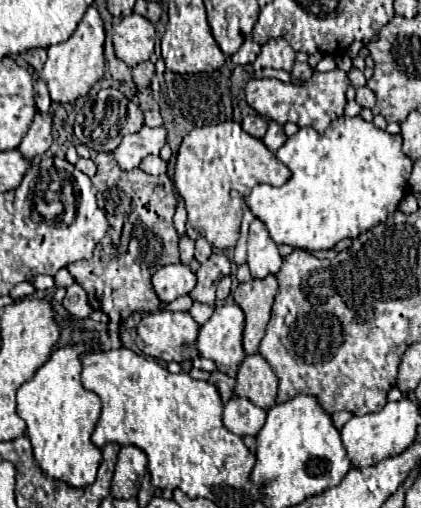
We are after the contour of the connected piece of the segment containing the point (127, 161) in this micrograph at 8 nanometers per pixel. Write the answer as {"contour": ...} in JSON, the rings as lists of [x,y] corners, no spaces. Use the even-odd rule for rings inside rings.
{"contour":[[[142,126],[140,132],[124,136],[122,144],[114,150],[114,156],[122,170],[132,170],[140,164],[144,156],[148,154],[158,156],[160,148],[166,144],[166,138],[168,138],[168,130],[164,126],[160,128]]]}

